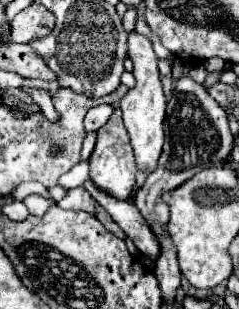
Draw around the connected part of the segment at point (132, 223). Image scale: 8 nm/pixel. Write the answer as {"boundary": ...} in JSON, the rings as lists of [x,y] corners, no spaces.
{"boundary":[[[90,179],[84,183],[84,187],[110,213],[110,217],[120,225],[120,229],[126,233],[126,237],[134,241],[136,249],[142,255],[146,255],[148,259],[158,261],[158,251],[160,251],[158,237],[154,237],[148,221],[138,213],[136,205],[130,201],[118,201],[114,197],[108,197],[100,189],[96,189]]]}

